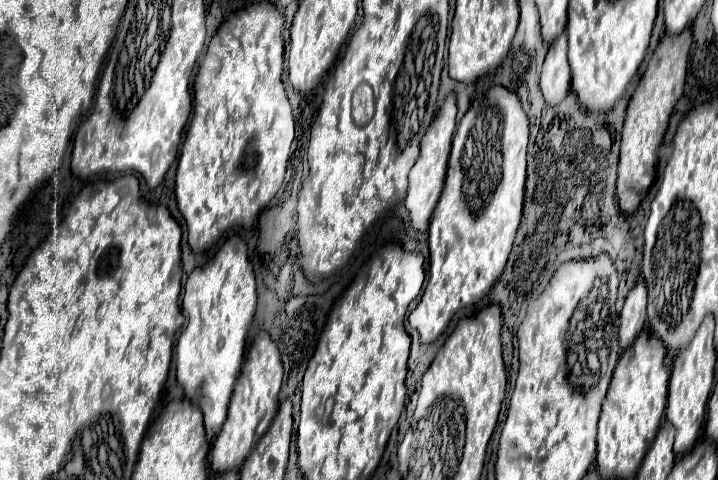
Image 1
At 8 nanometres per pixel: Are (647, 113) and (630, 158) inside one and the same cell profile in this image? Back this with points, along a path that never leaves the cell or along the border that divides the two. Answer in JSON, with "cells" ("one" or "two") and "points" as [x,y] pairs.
{"cells":"one","points":[[635,139]]}

